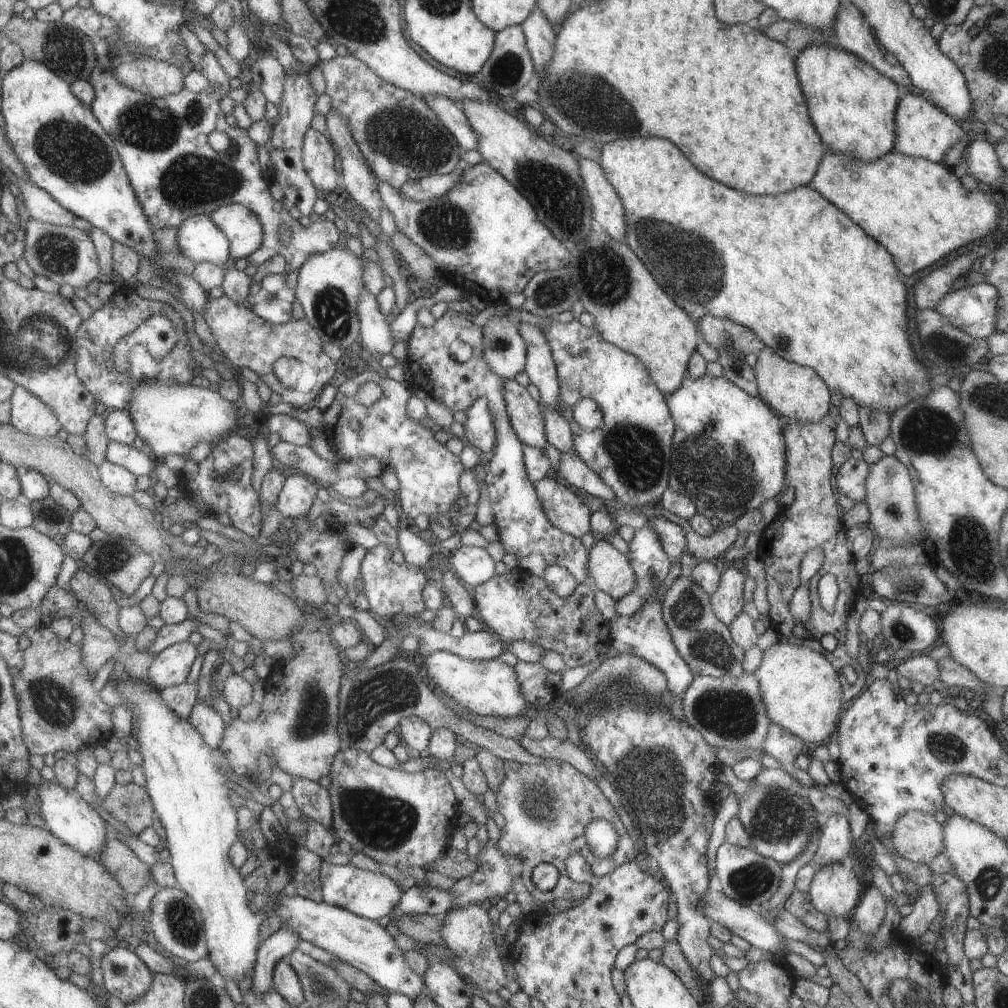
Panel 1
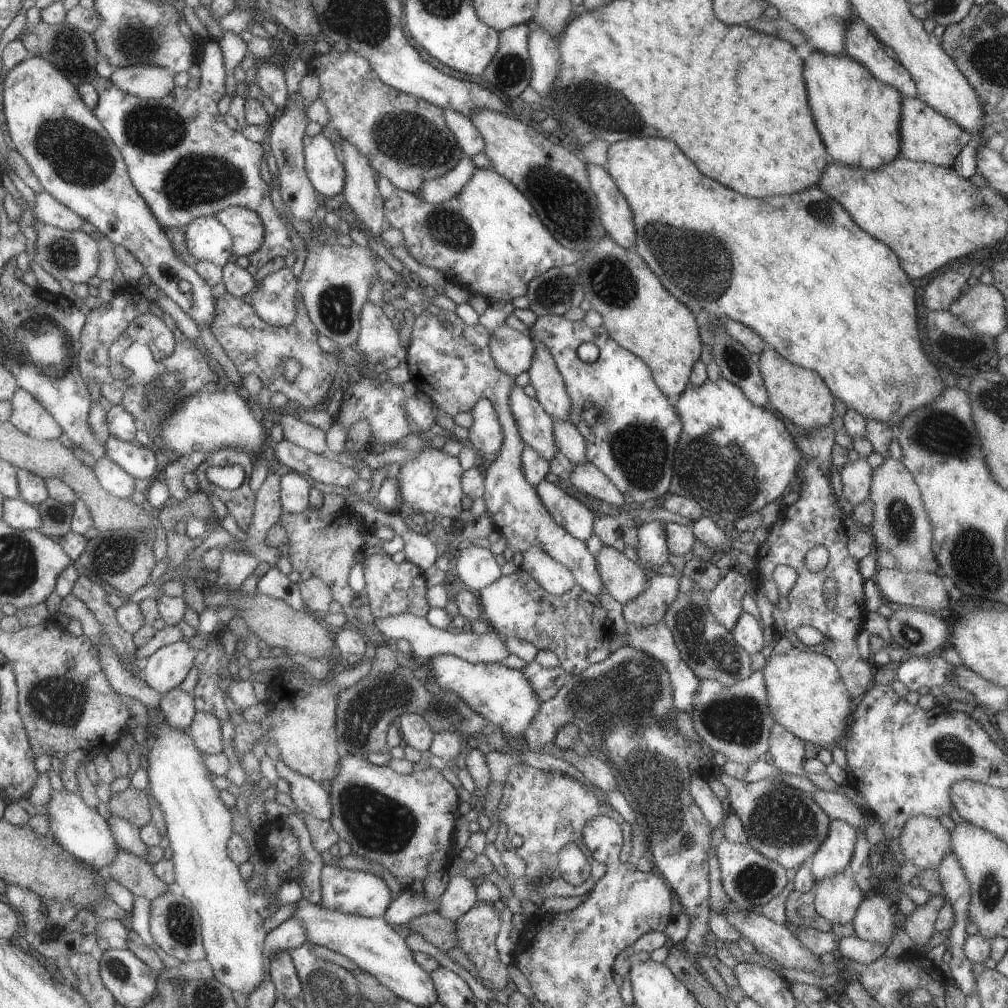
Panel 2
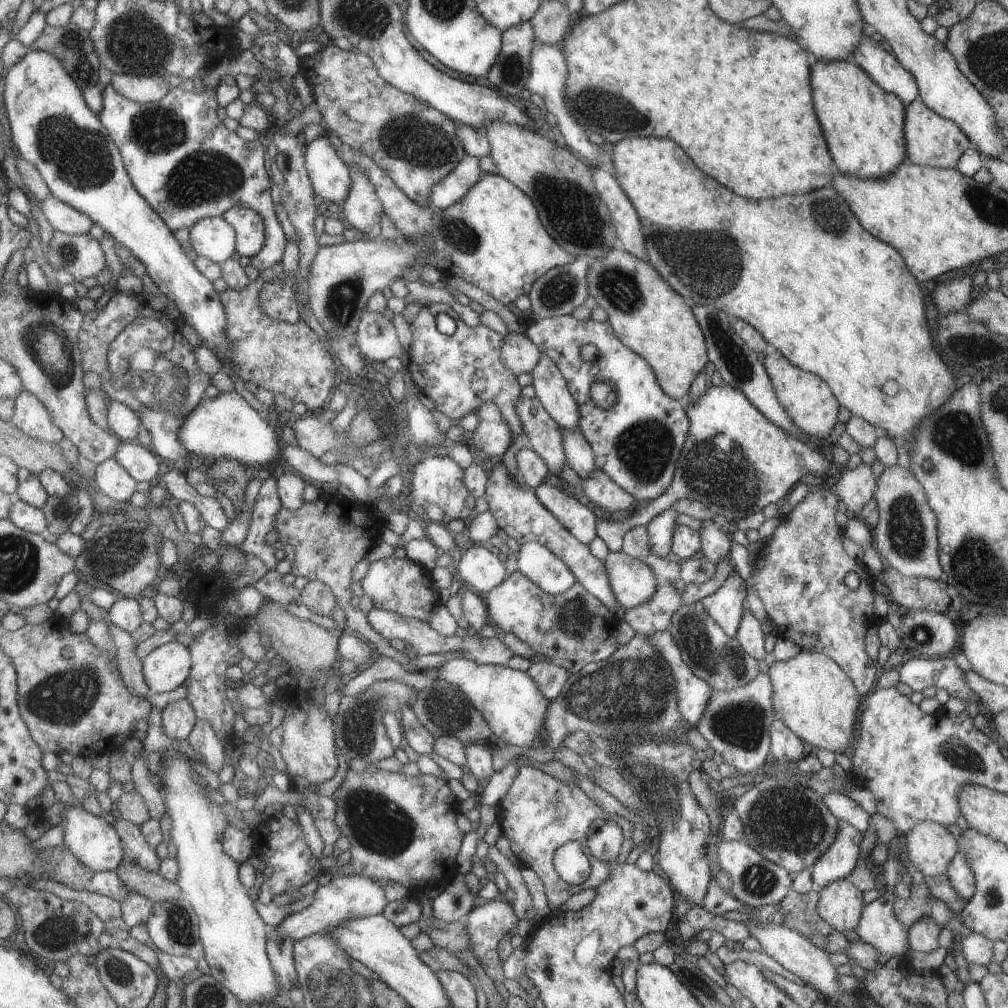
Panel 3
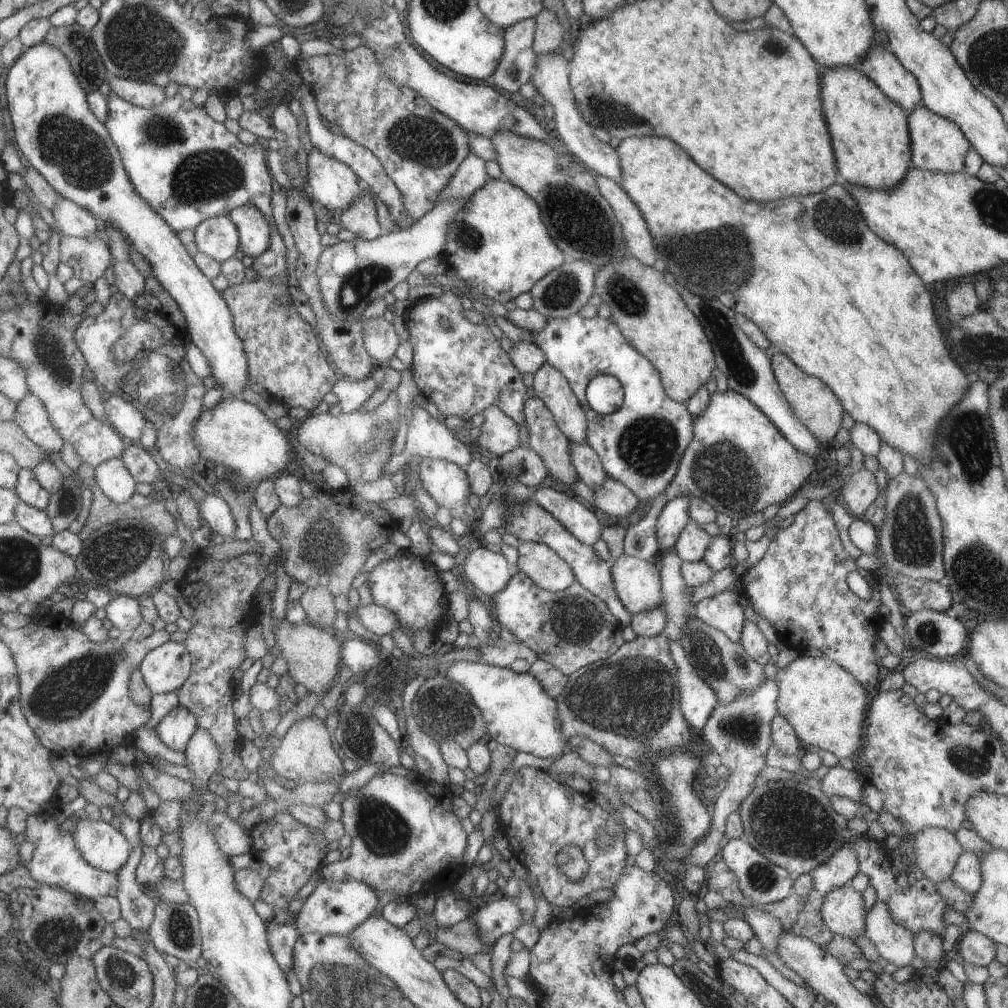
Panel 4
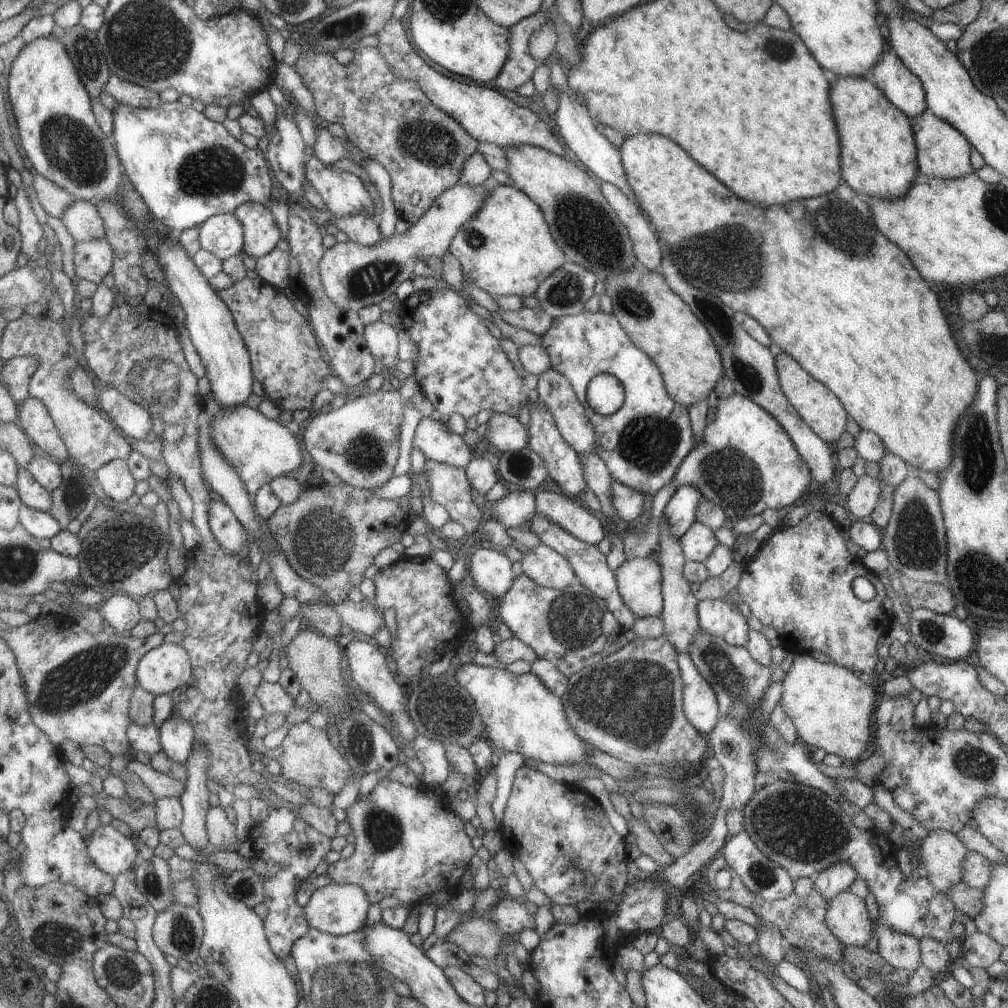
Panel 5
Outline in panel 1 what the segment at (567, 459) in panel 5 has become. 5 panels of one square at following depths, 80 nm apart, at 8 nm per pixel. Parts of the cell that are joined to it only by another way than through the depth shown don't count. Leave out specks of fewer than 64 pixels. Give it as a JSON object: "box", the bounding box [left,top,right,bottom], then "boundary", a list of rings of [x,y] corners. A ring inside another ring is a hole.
{"box":[502,379,546,452],"boundary":[[[505,379],[502,397],[509,424],[515,436],[525,445],[540,448],[544,452],[546,441],[538,402],[533,400],[525,387],[515,379]]]}

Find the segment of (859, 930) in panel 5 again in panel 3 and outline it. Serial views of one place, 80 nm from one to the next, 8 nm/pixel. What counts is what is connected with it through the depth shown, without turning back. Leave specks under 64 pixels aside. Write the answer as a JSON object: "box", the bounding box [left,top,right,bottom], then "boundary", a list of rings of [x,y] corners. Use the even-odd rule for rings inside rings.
{"box":[817,878,864,930],"boundary":[[[846,878],[834,880],[821,888],[817,899],[817,914],[832,930],[854,930],[864,905],[862,892]]]}

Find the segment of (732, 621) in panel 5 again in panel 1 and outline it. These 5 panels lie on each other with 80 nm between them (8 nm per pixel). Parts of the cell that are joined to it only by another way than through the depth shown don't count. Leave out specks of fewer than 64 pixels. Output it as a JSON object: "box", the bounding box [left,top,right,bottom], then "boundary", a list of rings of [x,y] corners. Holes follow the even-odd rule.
{"box":[710,565,745,625],"boundary":[[[734,565],[720,573],[717,590],[710,596],[713,614],[725,625],[741,613],[743,601],[743,580],[745,577]]]}

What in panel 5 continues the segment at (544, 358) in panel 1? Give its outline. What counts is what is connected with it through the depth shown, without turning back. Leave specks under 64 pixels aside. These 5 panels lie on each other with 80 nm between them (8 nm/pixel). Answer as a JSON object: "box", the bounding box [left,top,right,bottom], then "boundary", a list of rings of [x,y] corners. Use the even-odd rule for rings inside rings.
{"box":[535,369,596,455],"boundary":[[[548,369],[537,376],[535,390],[539,394],[538,400],[551,414],[557,431],[561,434],[561,439],[565,440],[565,443],[569,444],[569,447],[572,447],[577,455],[590,451],[594,452],[596,449],[596,437],[592,425],[587,416],[585,416],[585,408],[582,408],[582,405],[576,400],[567,378],[555,370]]]}

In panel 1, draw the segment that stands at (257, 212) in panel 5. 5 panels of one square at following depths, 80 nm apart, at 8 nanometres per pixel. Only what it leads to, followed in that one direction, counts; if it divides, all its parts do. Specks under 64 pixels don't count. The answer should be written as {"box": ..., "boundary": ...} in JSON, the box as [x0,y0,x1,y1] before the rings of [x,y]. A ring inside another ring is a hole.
{"box":[207,204,262,261],"boundary":[[[224,204],[207,216],[227,237],[231,261],[246,257],[259,248],[262,241],[261,223],[242,204]]]}

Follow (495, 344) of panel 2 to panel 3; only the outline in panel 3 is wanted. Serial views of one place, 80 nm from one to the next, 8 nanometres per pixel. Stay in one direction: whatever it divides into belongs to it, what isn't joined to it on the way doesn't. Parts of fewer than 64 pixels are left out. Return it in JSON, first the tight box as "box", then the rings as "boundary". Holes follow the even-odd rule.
{"box":[499,333,541,376],"boundary":[[[523,333],[503,335],[499,356],[501,356],[501,364],[505,364],[505,368],[509,368],[509,372],[513,372],[514,376],[531,373],[541,358],[535,344]]]}

